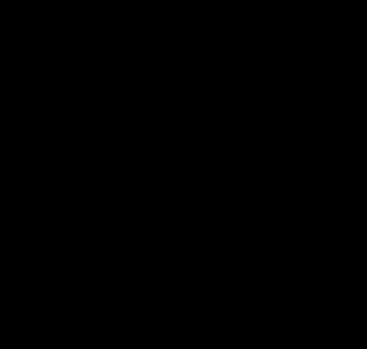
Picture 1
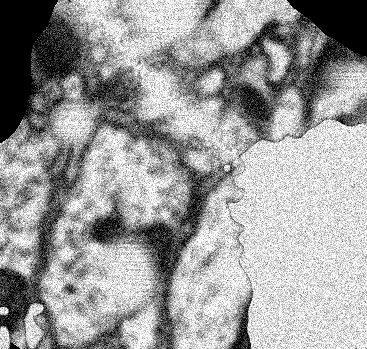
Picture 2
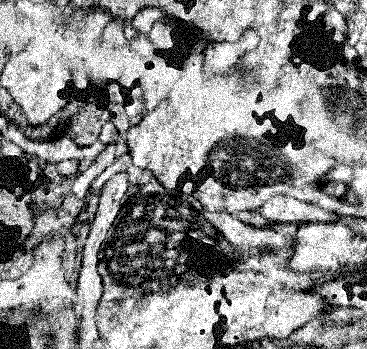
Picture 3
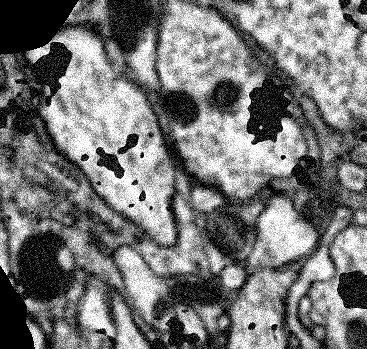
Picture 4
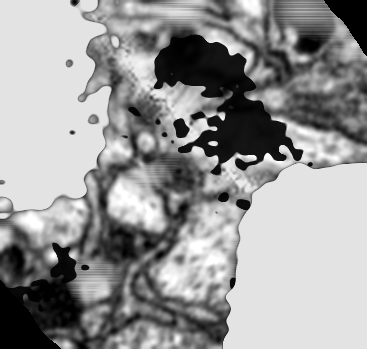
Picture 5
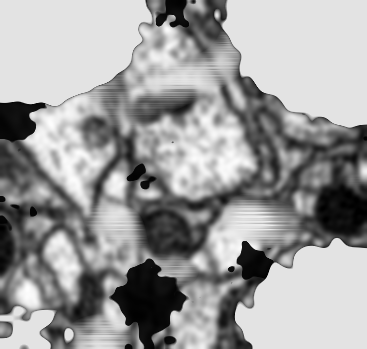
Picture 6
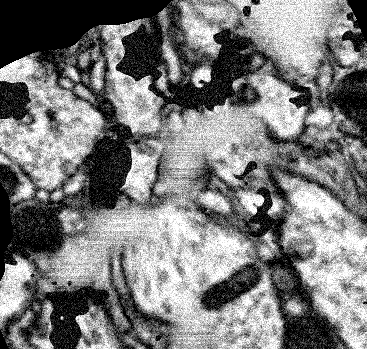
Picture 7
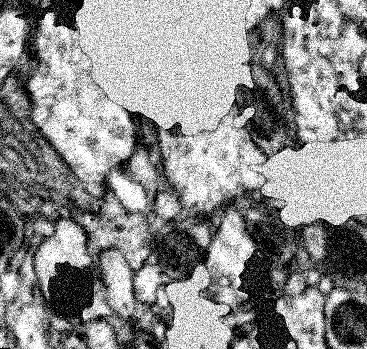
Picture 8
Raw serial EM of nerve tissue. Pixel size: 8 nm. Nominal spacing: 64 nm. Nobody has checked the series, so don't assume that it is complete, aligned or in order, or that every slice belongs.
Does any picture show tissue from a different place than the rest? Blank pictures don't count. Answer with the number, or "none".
3

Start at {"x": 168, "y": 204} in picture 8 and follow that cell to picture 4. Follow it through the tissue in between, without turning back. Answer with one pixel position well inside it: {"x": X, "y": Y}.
{"x": 208, "y": 200}

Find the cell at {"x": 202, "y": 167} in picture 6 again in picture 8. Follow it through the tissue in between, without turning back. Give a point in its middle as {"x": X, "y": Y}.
{"x": 205, "y": 146}

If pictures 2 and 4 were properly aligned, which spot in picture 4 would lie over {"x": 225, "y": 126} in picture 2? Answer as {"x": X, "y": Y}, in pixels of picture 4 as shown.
{"x": 195, "y": 259}

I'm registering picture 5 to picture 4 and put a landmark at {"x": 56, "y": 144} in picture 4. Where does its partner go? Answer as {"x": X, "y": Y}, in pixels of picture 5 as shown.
{"x": 334, "y": 134}

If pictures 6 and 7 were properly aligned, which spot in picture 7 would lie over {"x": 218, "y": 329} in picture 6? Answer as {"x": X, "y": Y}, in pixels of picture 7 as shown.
{"x": 108, "y": 96}

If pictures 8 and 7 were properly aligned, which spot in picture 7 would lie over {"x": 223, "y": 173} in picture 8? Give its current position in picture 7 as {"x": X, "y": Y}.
{"x": 169, "y": 241}

